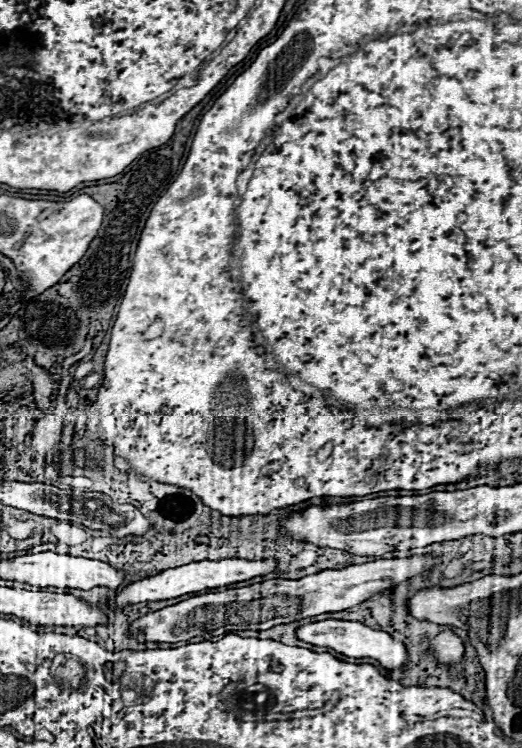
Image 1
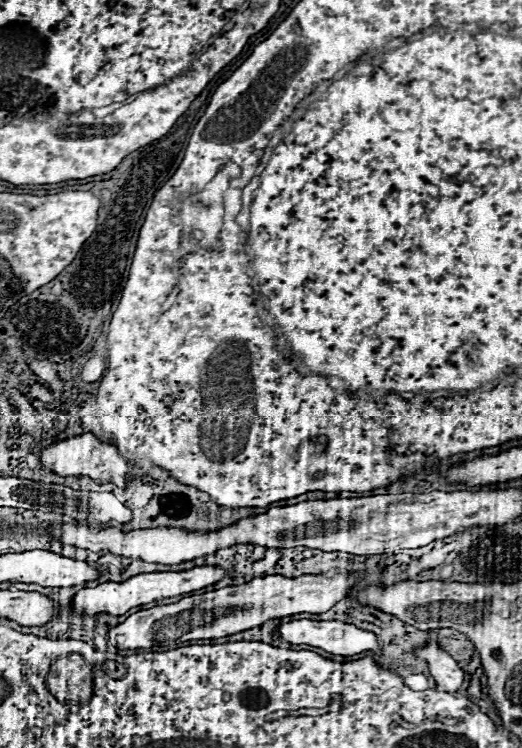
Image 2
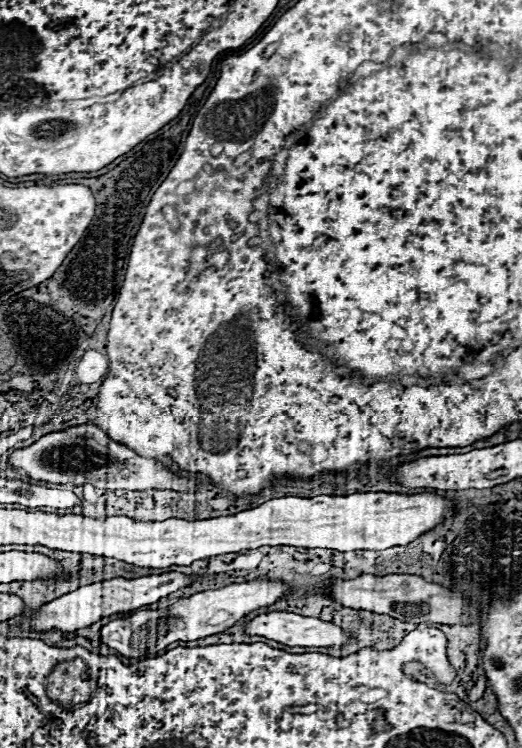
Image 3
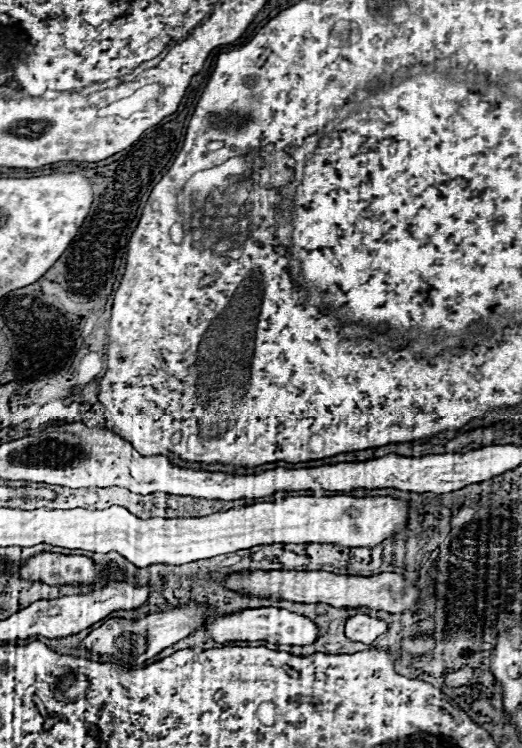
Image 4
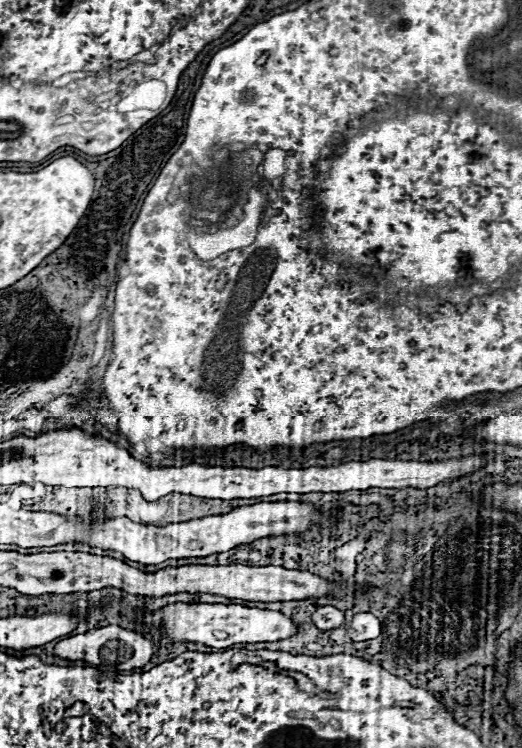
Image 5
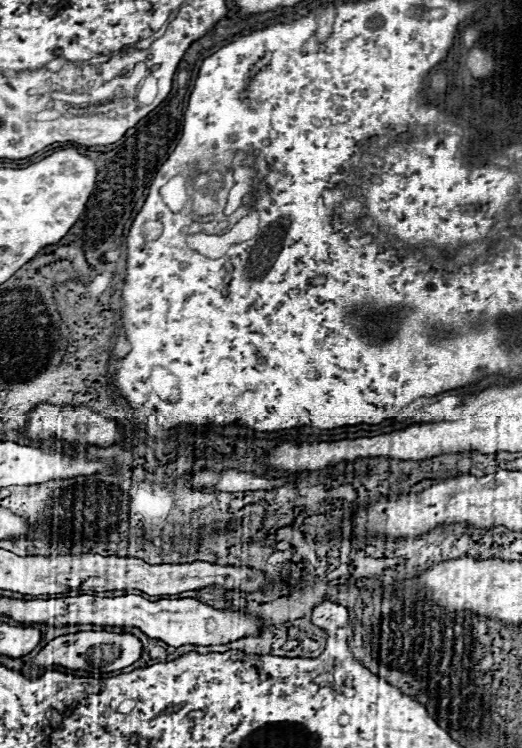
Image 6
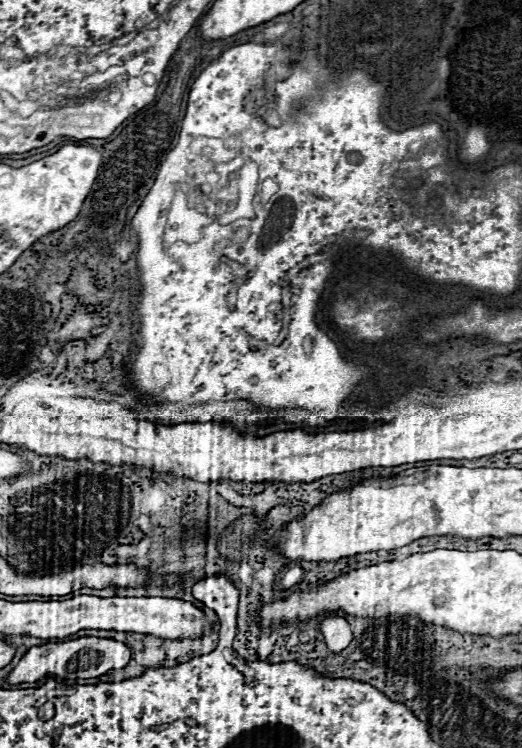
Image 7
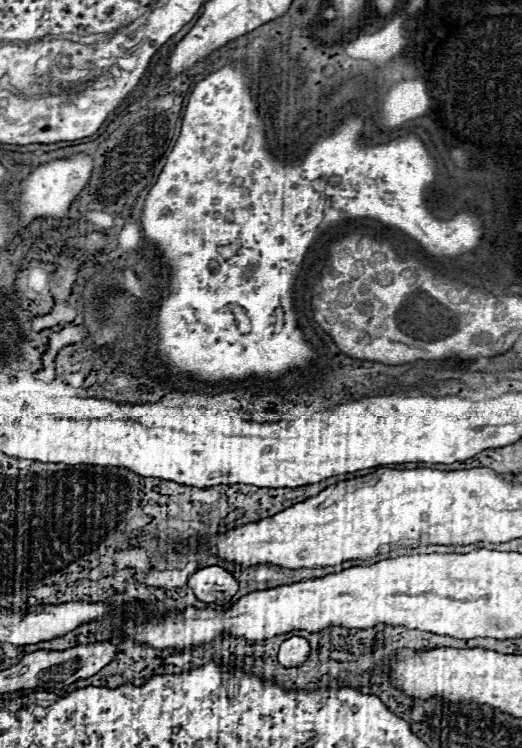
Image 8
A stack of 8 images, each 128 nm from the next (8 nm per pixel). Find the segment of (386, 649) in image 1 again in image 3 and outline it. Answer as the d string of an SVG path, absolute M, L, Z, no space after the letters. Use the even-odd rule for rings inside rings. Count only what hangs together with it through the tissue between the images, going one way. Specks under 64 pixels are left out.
M266 612L258 614L244 624L246 634L264 636L268 640L286 644L286 646L342 646L348 642L348 632L342 628L318 620L300 616L294 612Z

